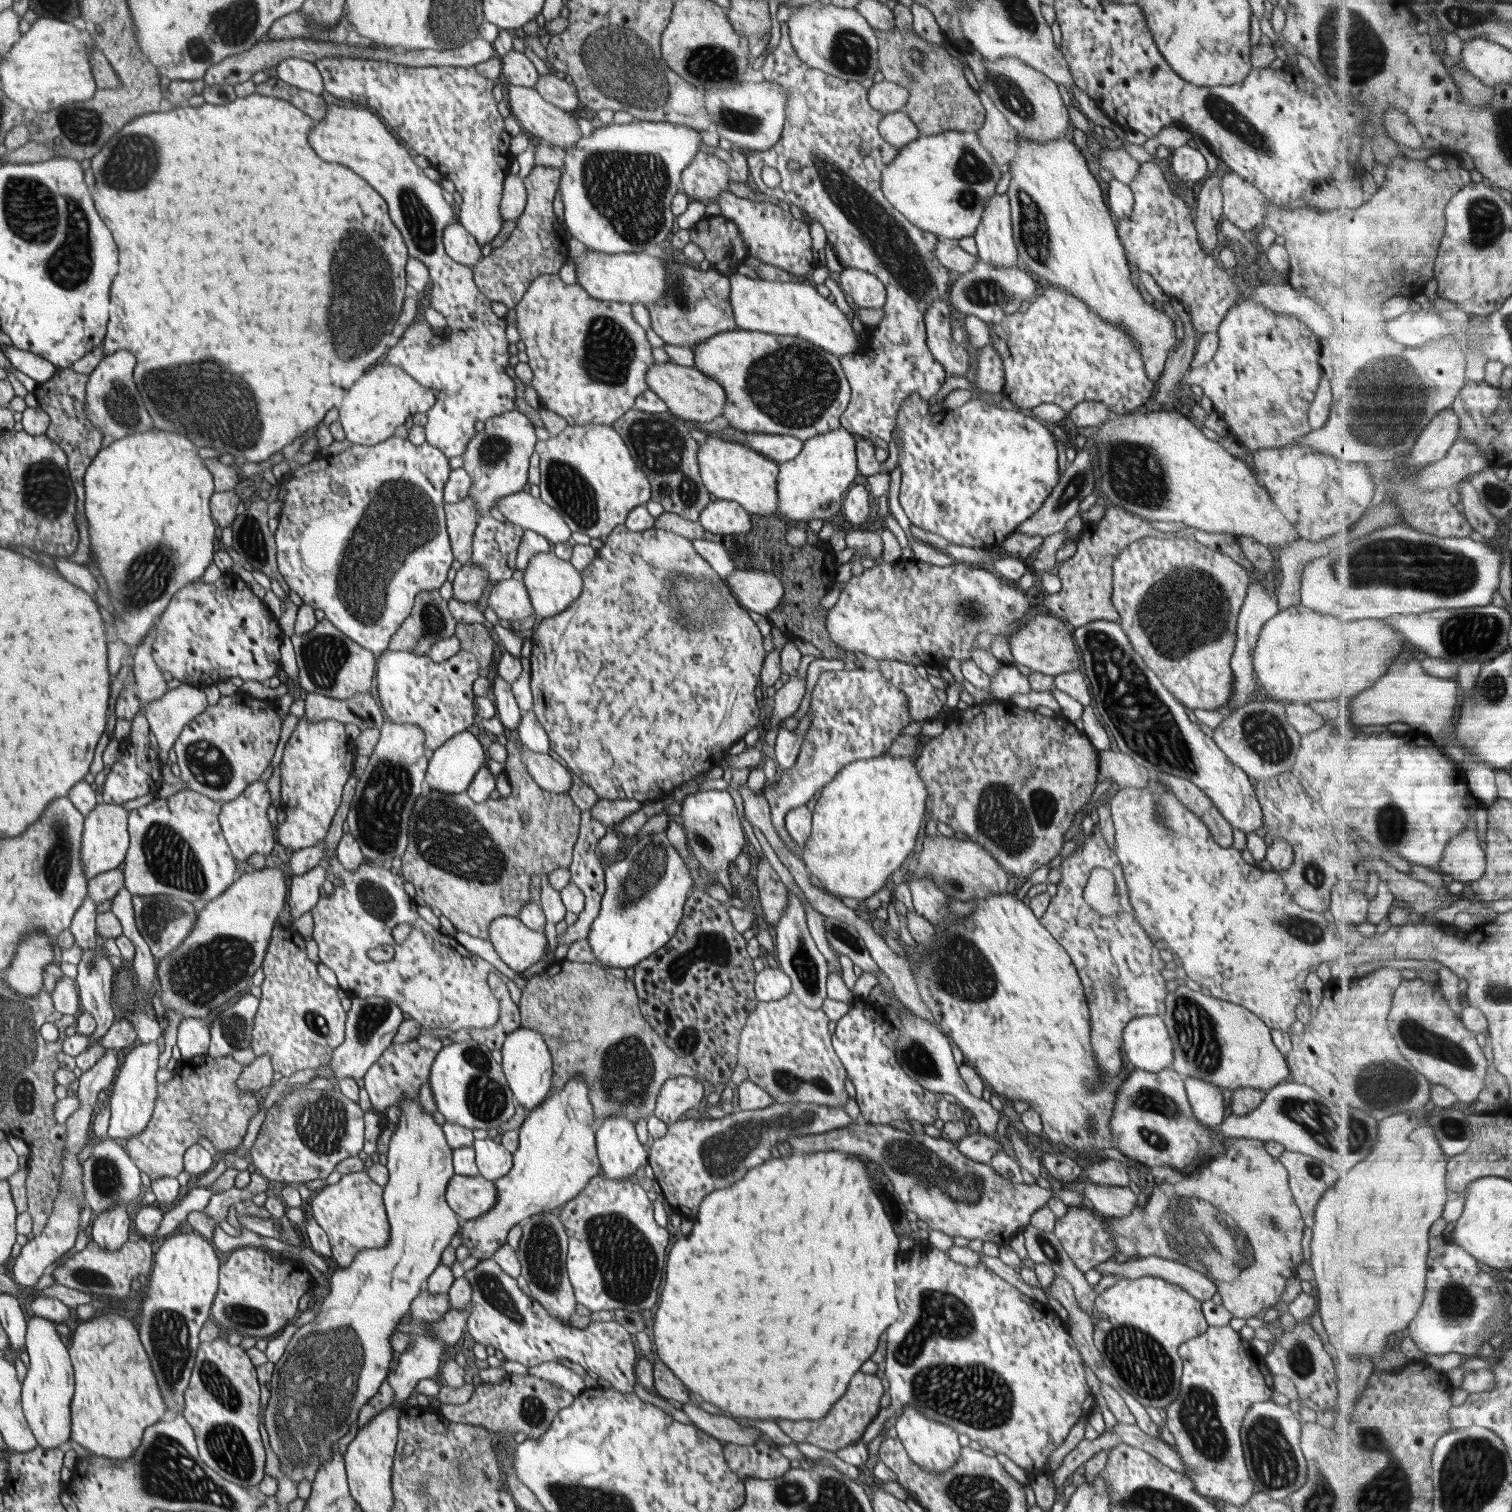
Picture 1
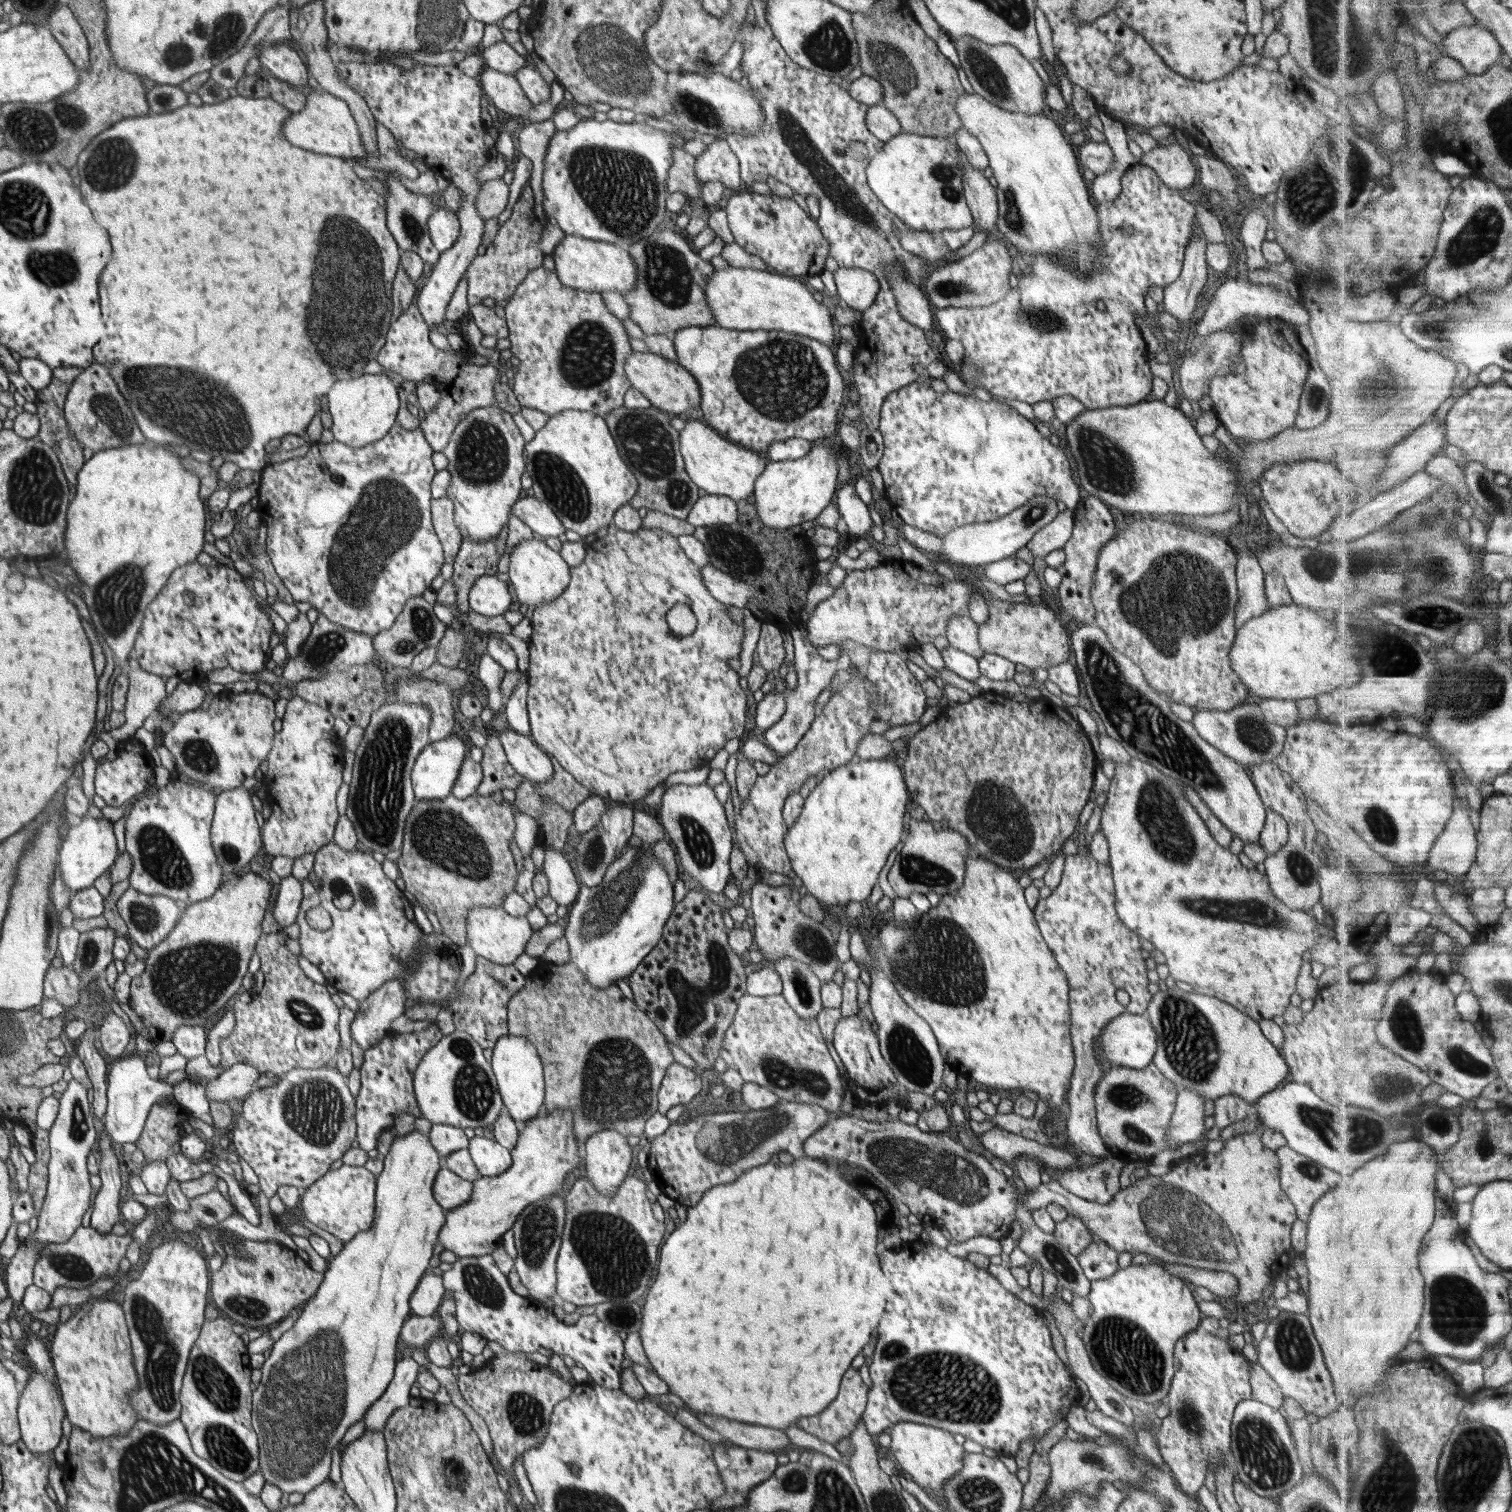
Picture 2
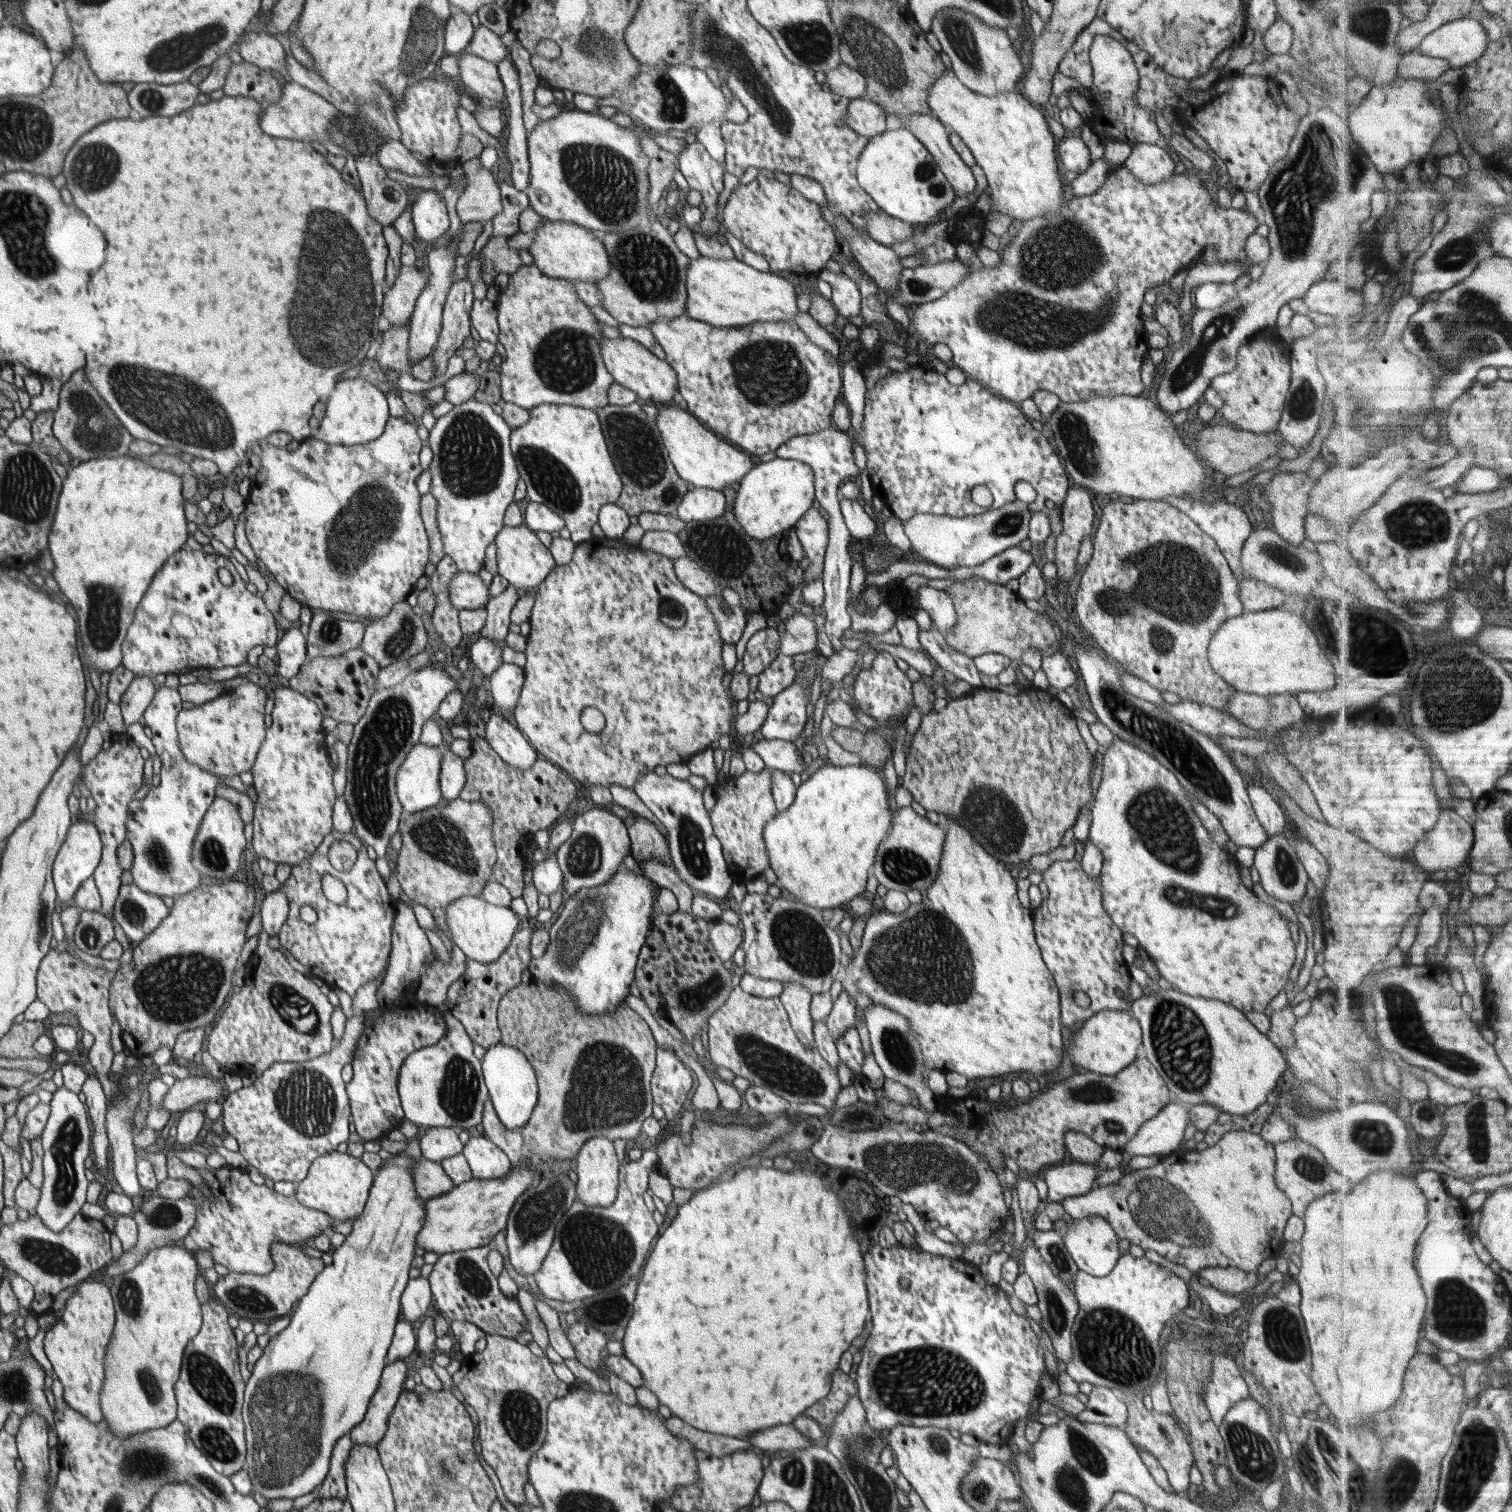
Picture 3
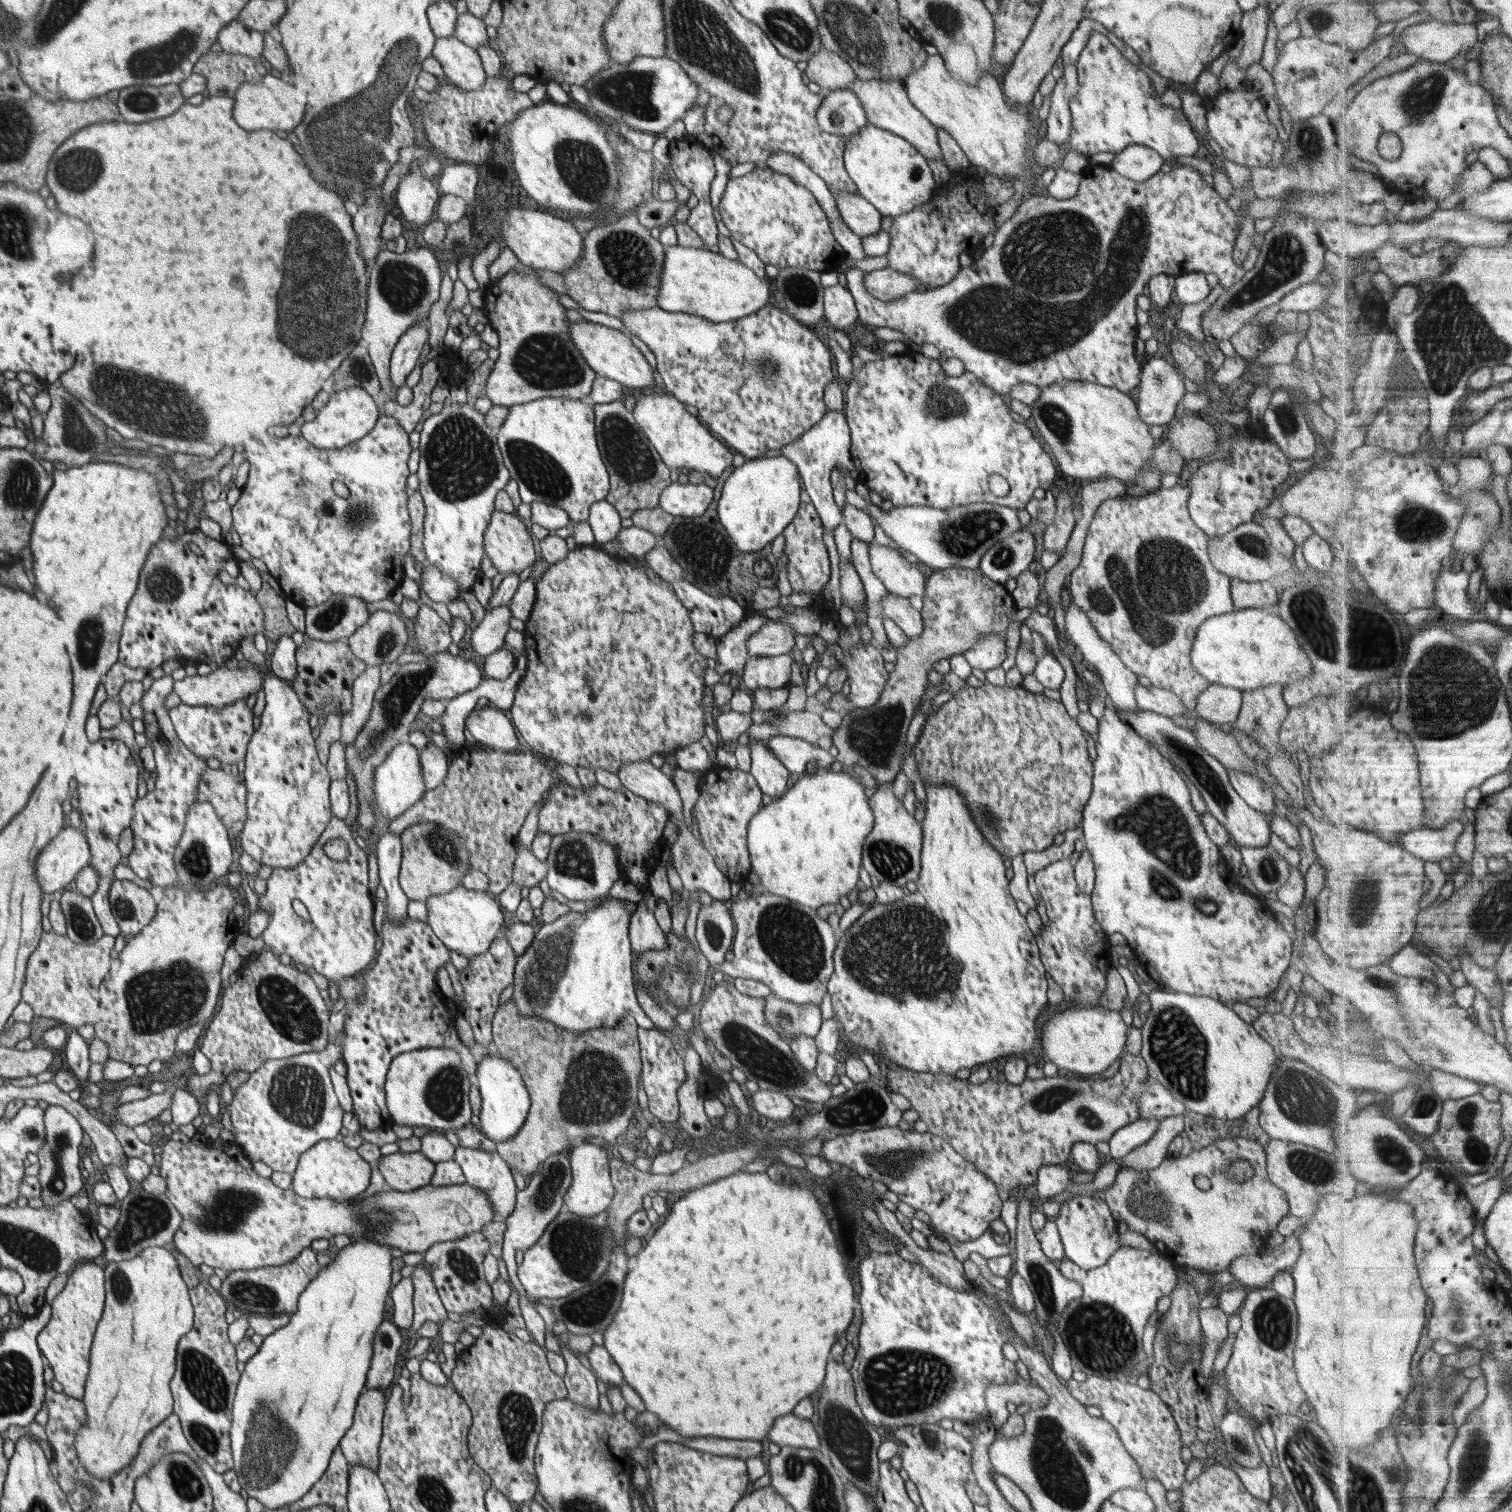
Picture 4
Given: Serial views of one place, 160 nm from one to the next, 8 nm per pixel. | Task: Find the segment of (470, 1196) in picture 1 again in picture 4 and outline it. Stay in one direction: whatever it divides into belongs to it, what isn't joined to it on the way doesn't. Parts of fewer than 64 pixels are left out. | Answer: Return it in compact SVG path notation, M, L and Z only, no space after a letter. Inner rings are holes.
M398 1151L381 1157L379 1169L387 1188L410 1192L432 1184L437 1164L424 1153Z

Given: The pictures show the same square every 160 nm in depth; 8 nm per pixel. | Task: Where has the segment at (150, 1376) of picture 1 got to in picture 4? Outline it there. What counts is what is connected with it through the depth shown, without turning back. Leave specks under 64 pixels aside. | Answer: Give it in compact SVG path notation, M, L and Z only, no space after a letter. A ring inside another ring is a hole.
M94 1262L79 1263L75 1270L70 1272L63 1292L60 1292L50 1305L50 1322L39 1335L39 1345L43 1349L44 1358L48 1360L48 1366L54 1370L55 1379L64 1387L63 1394L75 1397L78 1401L84 1399L91 1368L91 1346L98 1331L99 1321L103 1319L106 1297L106 1272Z

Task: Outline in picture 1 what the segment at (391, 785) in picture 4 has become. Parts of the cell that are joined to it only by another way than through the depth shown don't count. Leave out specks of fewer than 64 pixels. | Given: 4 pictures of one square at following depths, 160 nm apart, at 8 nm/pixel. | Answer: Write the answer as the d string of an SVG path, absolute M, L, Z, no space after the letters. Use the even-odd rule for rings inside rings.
M460 732L452 739L447 740L442 747L434 750L430 766L427 768L425 789L459 794L470 787L474 776L480 768L486 765L486 754L482 744L476 739L474 734Z

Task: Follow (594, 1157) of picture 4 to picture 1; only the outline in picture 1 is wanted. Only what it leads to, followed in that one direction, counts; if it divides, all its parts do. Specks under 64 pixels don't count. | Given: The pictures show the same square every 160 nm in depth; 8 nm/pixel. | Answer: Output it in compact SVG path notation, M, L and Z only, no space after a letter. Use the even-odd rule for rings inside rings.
M622 1115L606 1117L597 1125L597 1155L606 1179L628 1178L648 1163L648 1153L636 1136L634 1125Z

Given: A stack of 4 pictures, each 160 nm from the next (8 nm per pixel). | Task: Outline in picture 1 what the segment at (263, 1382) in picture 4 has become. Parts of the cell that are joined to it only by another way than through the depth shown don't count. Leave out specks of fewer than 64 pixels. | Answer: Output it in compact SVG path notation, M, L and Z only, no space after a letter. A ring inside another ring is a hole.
M416 1096L416 1098L404 1099L403 1102L399 1104L399 1108L401 1114L396 1129L391 1136L387 1152L386 1166L389 1172L389 1183L383 1187L383 1203L386 1205L387 1217L391 1223L391 1239L386 1247L381 1247L380 1249L364 1249L364 1251L360 1251L360 1253L356 1254L355 1260L352 1261L350 1267L340 1267L333 1272L329 1280L330 1294L324 1298L320 1313L317 1313L313 1322L304 1325L301 1330L294 1333L285 1349L286 1353L284 1353L278 1363L275 1364L270 1380L272 1386L268 1388L268 1390L270 1390L270 1401L268 1401L268 1407L266 1407L265 1432L268 1435L269 1444L271 1446L270 1450L273 1450L278 1456L282 1472L296 1484L303 1482L304 1479L313 1482L315 1476L319 1472L318 1468L320 1468L324 1462L328 1462L328 1460L331 1459L334 1444L348 1433L350 1426L352 1426L359 1417L359 1410L370 1398L374 1398L374 1396L378 1394L378 1390L382 1387L384 1380L389 1378L389 1366L396 1364L396 1348L392 1348L392 1336L396 1336L398 1320L402 1320L402 1318L408 1314L412 1300L419 1296L419 1293L423 1290L424 1284L434 1274L436 1268L439 1268L438 1264L440 1264L440 1256L442 1256L444 1248L450 1244L450 1240L454 1238L454 1234L460 1231L460 1222L458 1222L458 1218L456 1218L456 1214L454 1214L455 1209L452 1209L451 1205L447 1203L447 1186L451 1182L451 1178L455 1175L455 1167L454 1149L448 1144L443 1126L438 1126L432 1113L426 1112L418 1096Z

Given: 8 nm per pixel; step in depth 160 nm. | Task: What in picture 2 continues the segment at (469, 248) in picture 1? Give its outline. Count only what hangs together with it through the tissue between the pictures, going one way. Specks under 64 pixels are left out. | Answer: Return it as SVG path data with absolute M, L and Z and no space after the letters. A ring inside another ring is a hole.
M441 206L428 219L428 228L435 247L442 254L458 242L462 225L454 211Z

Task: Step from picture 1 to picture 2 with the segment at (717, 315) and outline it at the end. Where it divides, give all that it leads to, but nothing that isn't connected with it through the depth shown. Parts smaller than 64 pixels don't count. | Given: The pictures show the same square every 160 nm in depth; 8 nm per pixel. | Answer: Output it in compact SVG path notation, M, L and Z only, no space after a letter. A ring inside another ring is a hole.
M670 230L656 231L652 236L628 246L628 252L636 263L637 285L622 296L630 309L629 318L644 334L673 337L680 329L714 325L704 289L715 267L693 251L682 234Z

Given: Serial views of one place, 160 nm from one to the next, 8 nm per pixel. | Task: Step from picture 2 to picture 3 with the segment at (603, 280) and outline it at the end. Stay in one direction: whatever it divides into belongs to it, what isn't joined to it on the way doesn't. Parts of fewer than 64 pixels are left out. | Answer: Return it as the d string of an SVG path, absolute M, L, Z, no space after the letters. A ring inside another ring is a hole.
M544 219L544 224L532 233L536 233L536 237L528 251L533 256L534 265L546 276L594 283L609 275L611 262L602 235L577 224L554 222L548 219Z

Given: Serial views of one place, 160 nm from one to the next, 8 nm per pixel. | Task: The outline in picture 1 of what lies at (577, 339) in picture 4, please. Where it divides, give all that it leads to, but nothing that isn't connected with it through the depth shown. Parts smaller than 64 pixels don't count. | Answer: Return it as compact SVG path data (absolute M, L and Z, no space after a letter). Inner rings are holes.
M667 362L666 364L654 364L648 372L644 373L645 382L649 389L655 392L667 405L669 411L684 422L692 424L711 423L725 412L725 400L727 396L724 387L715 380L698 372L694 367L679 366Z

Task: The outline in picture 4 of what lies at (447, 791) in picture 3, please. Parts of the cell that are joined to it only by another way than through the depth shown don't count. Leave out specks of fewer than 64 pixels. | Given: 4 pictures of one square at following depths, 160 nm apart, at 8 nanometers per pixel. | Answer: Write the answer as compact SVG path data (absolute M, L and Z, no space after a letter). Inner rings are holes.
M434 744L428 745L420 752L424 784L426 784L427 789L438 789L438 786L446 779L451 758Z

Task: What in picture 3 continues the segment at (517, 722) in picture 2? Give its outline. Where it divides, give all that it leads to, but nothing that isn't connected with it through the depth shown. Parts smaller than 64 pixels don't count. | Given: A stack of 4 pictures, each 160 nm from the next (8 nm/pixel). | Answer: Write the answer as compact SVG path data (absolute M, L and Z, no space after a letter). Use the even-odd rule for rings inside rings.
M503 662L488 678L491 684L488 692L493 696L495 705L506 717L514 718L513 712L525 681L525 670L517 664Z

